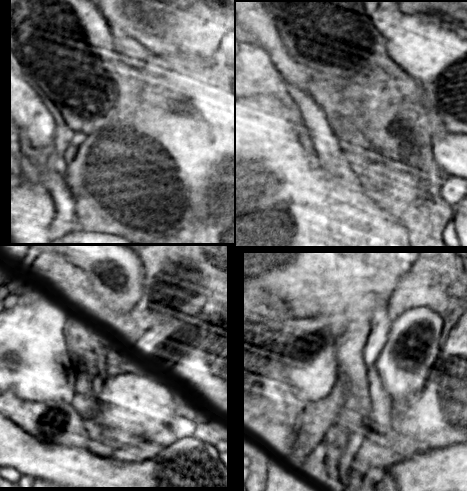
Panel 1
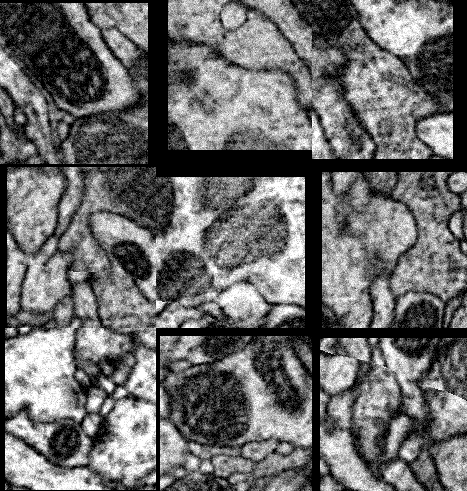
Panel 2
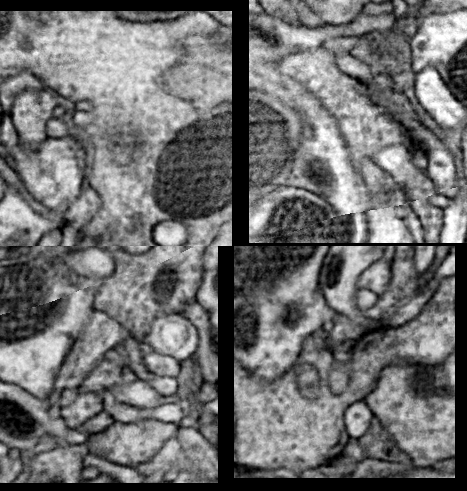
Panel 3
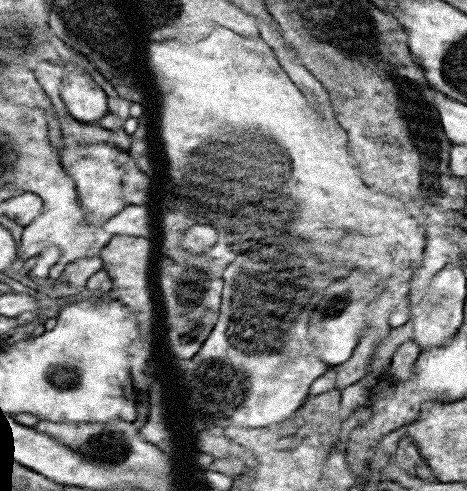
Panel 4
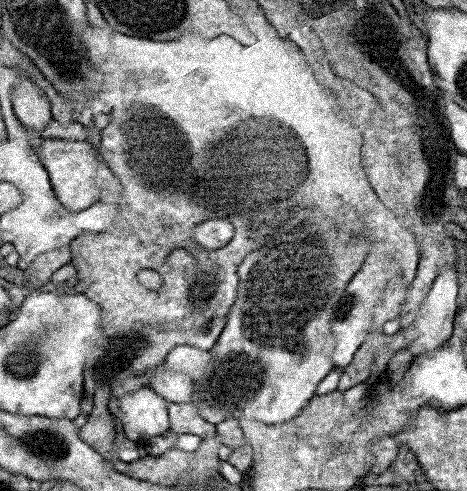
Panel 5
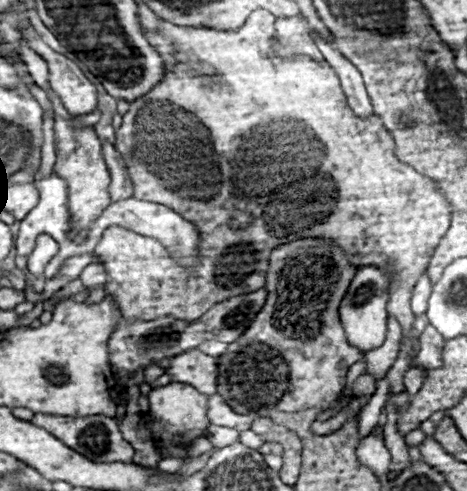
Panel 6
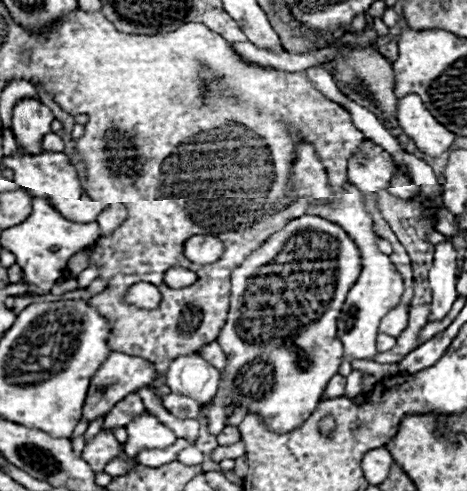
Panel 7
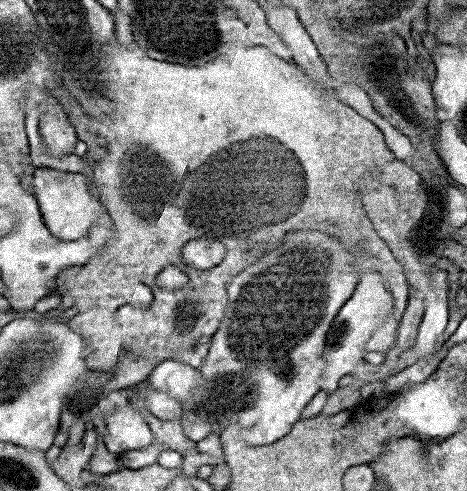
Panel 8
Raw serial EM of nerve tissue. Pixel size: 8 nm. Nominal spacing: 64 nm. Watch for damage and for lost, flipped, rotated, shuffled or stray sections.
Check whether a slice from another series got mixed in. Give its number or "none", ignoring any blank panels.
none

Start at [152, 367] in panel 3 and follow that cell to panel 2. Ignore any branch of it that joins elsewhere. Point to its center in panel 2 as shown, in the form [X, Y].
[148, 382]

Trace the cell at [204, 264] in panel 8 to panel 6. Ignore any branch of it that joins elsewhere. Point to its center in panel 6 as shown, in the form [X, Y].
[241, 220]

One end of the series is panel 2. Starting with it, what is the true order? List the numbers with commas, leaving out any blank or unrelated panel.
2, 1, 6, 4, 5, 8, 7, 3

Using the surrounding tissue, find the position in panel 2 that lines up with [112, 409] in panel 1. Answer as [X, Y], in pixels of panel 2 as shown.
[121, 434]

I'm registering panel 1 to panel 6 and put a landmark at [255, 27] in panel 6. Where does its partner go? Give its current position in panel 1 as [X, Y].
[228, 53]

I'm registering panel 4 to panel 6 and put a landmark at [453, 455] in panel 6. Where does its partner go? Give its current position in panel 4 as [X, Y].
[414, 471]

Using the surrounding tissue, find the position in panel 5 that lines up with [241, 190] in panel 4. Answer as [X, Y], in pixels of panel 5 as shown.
[259, 186]

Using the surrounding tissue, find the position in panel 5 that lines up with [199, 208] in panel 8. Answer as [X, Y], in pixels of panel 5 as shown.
[202, 191]

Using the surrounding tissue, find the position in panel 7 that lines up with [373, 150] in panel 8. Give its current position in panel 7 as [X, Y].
[340, 130]

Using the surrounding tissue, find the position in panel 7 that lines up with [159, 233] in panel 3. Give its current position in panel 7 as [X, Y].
[190, 248]

